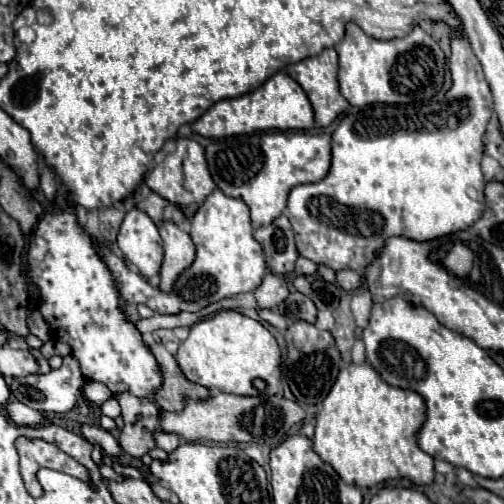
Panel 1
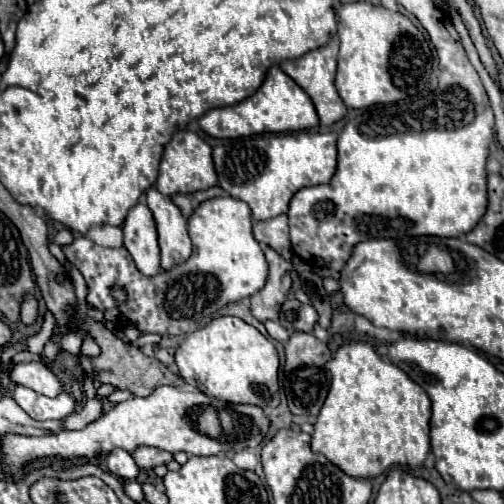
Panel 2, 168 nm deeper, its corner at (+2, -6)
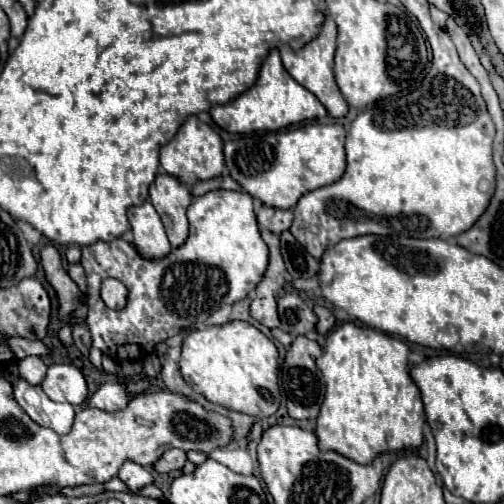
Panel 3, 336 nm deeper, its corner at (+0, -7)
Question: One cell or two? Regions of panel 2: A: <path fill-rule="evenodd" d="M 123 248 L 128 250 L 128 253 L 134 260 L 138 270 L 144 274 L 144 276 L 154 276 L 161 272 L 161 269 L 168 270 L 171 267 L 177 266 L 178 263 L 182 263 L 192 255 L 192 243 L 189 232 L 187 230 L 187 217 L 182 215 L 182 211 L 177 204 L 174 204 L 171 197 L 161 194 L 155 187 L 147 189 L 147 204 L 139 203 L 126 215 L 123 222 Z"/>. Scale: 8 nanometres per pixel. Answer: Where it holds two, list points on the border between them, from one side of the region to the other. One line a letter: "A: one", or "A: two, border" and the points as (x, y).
A: two, border (147, 204), (155, 222), (161, 268)

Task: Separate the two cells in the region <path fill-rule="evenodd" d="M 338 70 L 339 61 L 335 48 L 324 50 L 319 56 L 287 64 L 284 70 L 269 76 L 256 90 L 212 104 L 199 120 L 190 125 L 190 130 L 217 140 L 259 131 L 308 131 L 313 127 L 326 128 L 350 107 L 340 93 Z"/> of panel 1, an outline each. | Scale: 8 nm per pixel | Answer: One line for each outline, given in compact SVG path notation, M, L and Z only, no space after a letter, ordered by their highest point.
M329 48L321 52L319 56L311 56L301 62L287 64L284 67L286 73L295 82L298 82L304 90L313 110L315 128L326 128L333 121L345 114L350 107L349 102L340 93L338 84L339 61L335 48Z
M281 70L269 76L264 84L237 98L227 98L212 107L190 125L193 133L211 139L247 135L259 131L308 131L315 127L310 100L298 82Z

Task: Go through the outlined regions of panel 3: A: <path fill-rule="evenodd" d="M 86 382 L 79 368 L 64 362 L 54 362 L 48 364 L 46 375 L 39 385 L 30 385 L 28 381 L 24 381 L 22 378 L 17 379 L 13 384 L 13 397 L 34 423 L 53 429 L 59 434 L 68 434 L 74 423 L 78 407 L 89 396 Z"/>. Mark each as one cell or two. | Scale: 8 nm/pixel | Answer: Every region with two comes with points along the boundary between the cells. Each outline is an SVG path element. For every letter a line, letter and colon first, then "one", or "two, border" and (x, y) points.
A: two, border (38, 386), (53, 400), (69, 402), (76, 409)

